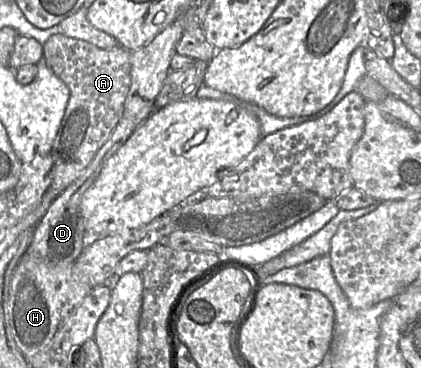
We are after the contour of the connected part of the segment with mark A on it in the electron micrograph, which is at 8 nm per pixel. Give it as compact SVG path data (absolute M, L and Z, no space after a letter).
M57 33L43 45L43 60L67 85L70 99L50 151L54 161L54 176L50 187L37 204L38 219L83 172L108 140L122 118L131 84L131 51L120 45L101 49L87 41Z

